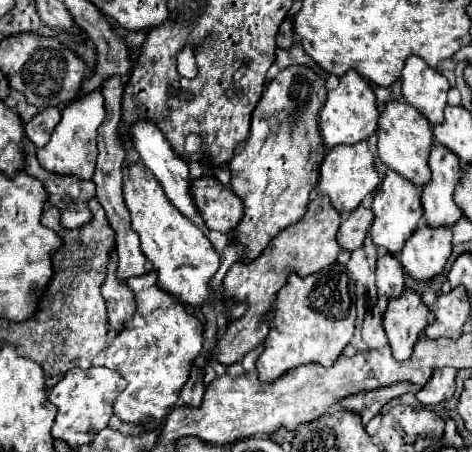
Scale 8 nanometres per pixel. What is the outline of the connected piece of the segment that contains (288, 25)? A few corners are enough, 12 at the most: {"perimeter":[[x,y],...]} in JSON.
{"perimeter":[[286,17],[278,29],[278,47],[294,43],[292,19]]}

